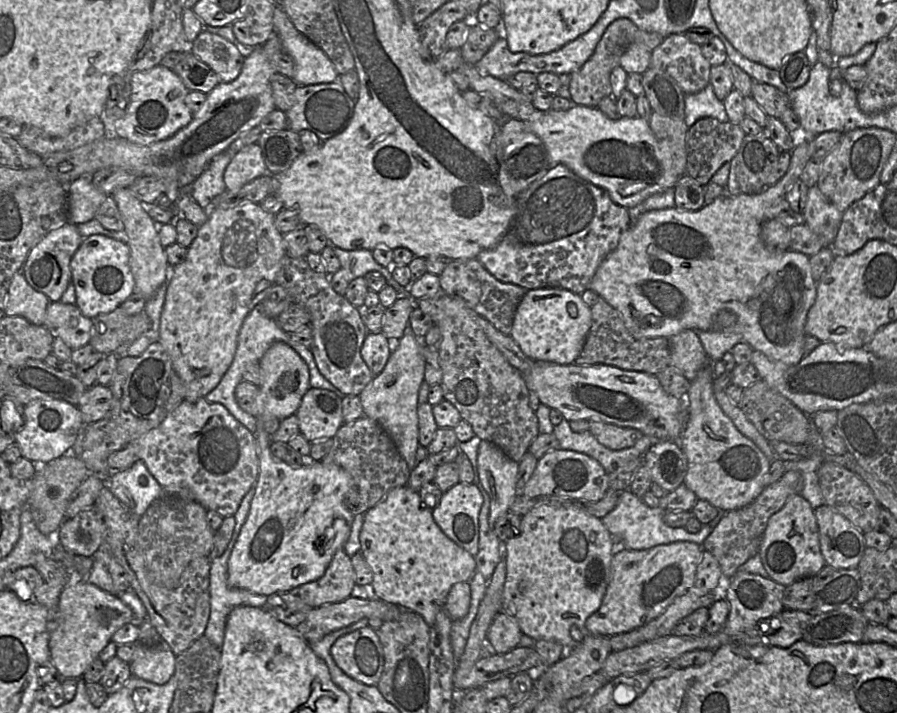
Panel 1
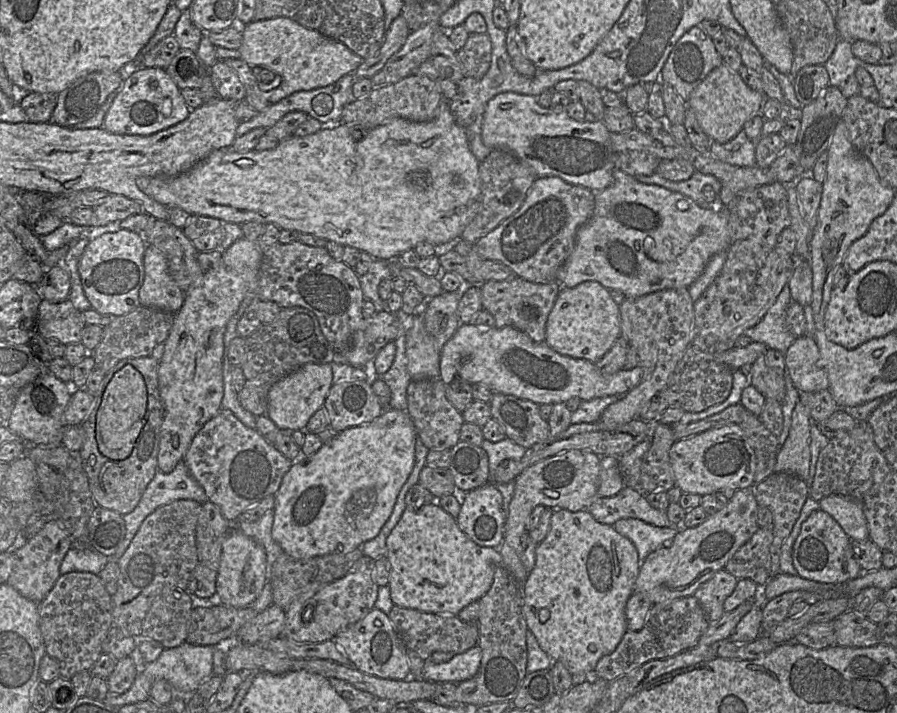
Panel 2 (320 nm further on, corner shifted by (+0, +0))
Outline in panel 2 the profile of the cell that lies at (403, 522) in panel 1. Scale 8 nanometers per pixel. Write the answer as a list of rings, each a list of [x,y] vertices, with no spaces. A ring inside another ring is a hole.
[[[438,503],[427,504],[419,510],[406,507],[388,536],[386,546],[386,558],[390,563],[388,587],[393,604],[438,615],[457,616],[464,607],[479,600],[490,589],[495,570],[502,565],[499,548],[481,547],[473,542]]]

